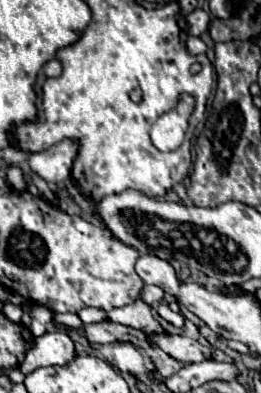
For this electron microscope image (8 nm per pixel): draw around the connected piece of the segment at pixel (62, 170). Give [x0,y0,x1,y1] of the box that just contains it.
[28,141,76,185]

